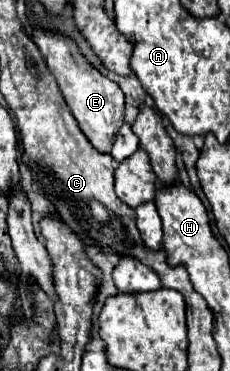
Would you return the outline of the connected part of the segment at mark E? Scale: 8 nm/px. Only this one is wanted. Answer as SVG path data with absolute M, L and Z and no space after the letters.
M34 30L34 42L42 54L46 54L46 64L54 74L64 100L68 102L80 130L86 134L88 142L100 150L102 154L110 154L112 142L124 124L124 94L120 86L106 76L102 76L96 68L92 68L86 58L78 52L78 46L60 34L50 34L42 30Z

